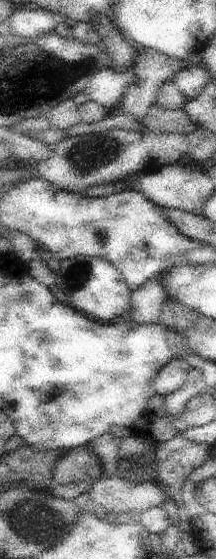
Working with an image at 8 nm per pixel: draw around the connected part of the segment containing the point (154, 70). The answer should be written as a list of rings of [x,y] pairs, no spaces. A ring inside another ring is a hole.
[[[151,47],[141,48],[137,51],[137,57],[131,65],[131,73],[135,73],[135,81],[129,84],[125,91],[123,99],[117,108],[118,113],[125,113],[123,117],[115,117],[115,111],[112,111],[103,121],[103,129],[113,129],[113,127],[123,127],[123,129],[135,129],[141,125],[141,121],[147,117],[149,107],[156,103],[156,97],[163,83],[171,83],[179,71],[183,71],[189,65],[187,59],[171,59],[163,51],[151,49]],[[131,115],[131,117],[127,117]]]

